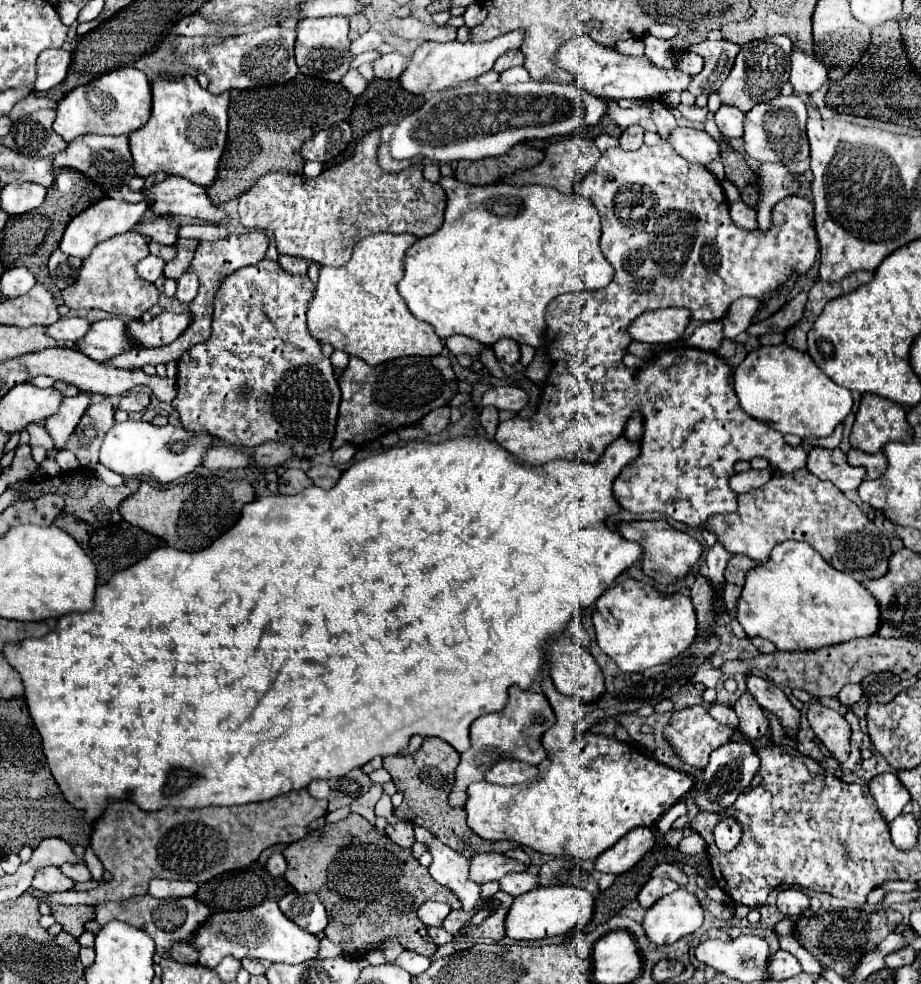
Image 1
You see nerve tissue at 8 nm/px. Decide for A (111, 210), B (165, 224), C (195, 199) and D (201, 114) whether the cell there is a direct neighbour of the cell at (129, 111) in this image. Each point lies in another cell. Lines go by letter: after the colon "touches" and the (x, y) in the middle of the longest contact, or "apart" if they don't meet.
A: apart
B: apart
C: apart
D: touches (150, 110)

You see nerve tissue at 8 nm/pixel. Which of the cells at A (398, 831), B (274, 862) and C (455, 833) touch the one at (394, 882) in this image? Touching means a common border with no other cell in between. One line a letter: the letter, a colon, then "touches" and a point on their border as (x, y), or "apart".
A: touches (396, 843)
B: touches (286, 862)
C: apart

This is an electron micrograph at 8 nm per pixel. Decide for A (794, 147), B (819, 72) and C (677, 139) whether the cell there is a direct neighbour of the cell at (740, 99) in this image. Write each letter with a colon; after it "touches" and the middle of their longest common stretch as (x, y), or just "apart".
A: touches (761, 103)
B: touches (789, 65)
C: apart

